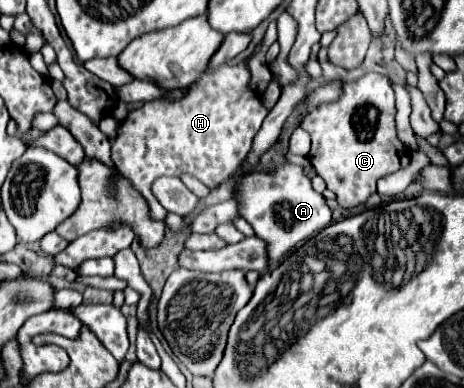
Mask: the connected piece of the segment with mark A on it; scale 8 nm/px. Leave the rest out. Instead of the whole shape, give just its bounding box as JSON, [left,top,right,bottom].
[236,164,332,268]

